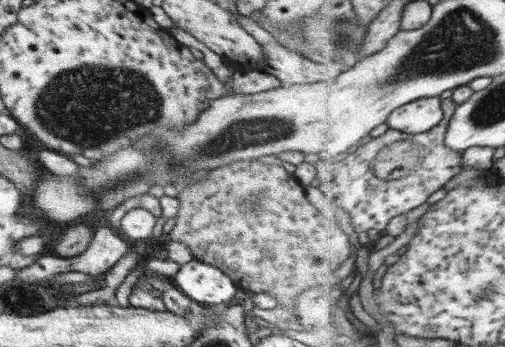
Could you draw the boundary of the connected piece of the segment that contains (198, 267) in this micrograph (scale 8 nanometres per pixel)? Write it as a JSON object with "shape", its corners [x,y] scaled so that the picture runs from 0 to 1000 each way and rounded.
{"shape":[[[384,744],[376,755],[358,764],[335,818],[356,833],[368,853],[386,865],[392,879],[426,882],[432,888],[444,885],[450,870],[457,870],[471,830],[440,775],[396,755]]]}

